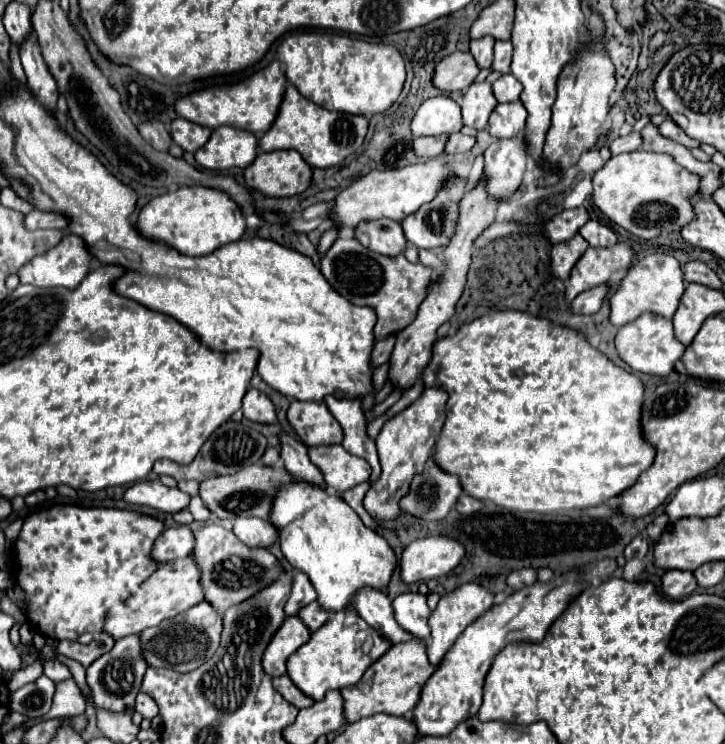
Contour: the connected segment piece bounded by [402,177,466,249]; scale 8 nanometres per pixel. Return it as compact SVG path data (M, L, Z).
M456 177L432 203L420 207L420 211L408 215L402 221L404 235L408 243L422 249L438 249L448 243L452 231L456 229L456 211L458 201L464 195L464 177Z

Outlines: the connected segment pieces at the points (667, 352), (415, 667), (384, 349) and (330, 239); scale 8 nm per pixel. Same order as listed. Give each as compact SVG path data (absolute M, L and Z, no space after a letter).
M646 311L638 319L634 319L634 323L626 323L624 327L618 329L616 349L622 361L626 361L634 371L650 375L668 375L674 369L674 363L682 357L686 347L676 339L670 319Z
M412 639L412 643L392 645L390 651L382 655L382 659L378 659L372 667L368 667L364 679L356 687L344 687L340 691L344 699L346 723L356 723L358 719L364 719L376 713L386 713L394 717L408 715L416 707L420 699L420 691L432 673L434 673L434 667L428 663L424 641Z
M392 333L392 335L384 337L382 341L378 341L378 343L374 345L374 355L372 355L374 367L378 367L378 365L382 365L382 363L386 363L386 361L390 359L394 343L396 343L396 339L394 339L394 333Z
M332 225L329 229L327 229L323 233L319 241L319 244L317 246L318 252L322 253L327 252L328 249L332 246L332 244L336 240L336 238L338 237L338 235L339 235L339 230L334 225Z

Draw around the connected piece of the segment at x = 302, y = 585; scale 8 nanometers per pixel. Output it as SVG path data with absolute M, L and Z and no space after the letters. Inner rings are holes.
M296 571L294 579L292 579L292 595L286 603L286 615L298 615L300 607L304 607L312 601L316 601L316 591L314 591L312 583L308 581L308 575Z

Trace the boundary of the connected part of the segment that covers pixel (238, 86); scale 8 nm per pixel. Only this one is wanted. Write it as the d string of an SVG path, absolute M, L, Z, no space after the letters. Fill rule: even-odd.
M272 61L268 67L258 69L256 73L252 73L246 79L240 79L234 83L208 85L186 97L180 97L174 103L174 109L180 117L184 117L192 123L198 123L202 127L208 127L208 129L228 125L228 127L238 127L238 129L244 129L250 133L264 133L272 125L272 121L278 113L284 85L286 85L286 75L282 71L282 65L278 61Z

